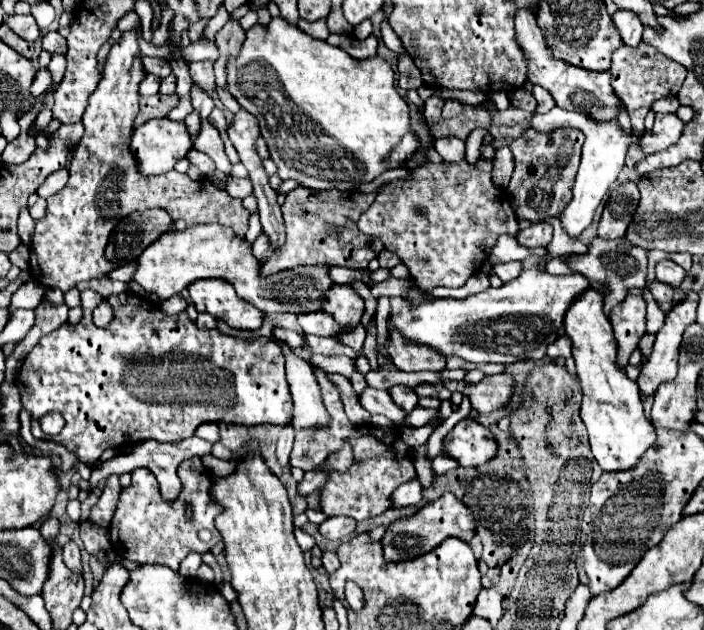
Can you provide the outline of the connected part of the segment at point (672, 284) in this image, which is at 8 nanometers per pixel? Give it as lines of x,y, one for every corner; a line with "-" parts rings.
661,260
655,266
655,274
657,274
659,282
669,284
669,288
673,288
673,290
681,288
681,282
685,278
685,270
679,264
675,264
673,260

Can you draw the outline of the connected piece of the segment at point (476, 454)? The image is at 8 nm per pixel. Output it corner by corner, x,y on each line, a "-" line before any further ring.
461,420
443,440
443,452
453,456
459,466
481,466
497,456
497,442
489,428
475,420

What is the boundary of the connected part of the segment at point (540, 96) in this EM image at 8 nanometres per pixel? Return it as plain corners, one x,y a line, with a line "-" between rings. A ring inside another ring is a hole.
533,86
533,94
535,94
535,98
537,98
537,110
543,110
543,112
549,112
553,106
555,106
555,100
551,98
551,94
545,90
545,88
541,88
541,86

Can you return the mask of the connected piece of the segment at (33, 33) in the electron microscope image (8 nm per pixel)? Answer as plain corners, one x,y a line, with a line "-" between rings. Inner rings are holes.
29,14
29,16
9,16
9,28
17,32
17,36
21,36
23,40
27,42
35,42
39,38
39,28
35,24
35,18

